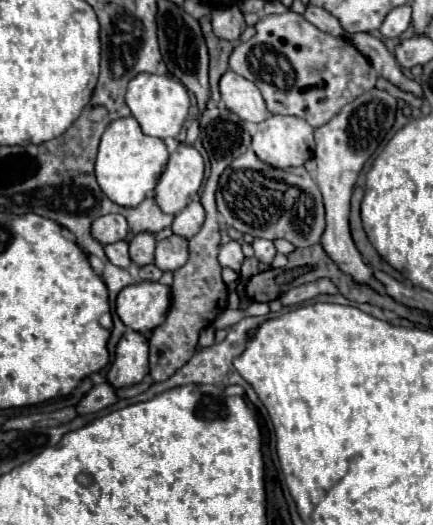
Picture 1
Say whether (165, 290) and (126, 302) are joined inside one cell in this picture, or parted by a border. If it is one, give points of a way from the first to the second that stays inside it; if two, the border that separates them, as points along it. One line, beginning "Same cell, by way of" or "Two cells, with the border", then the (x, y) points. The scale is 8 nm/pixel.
Same cell, by way of (144, 290), (129, 294)

